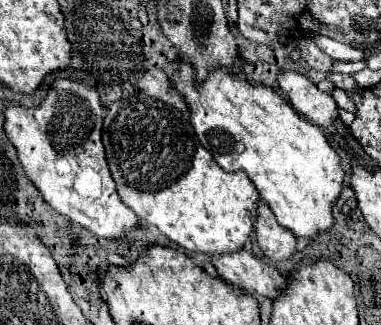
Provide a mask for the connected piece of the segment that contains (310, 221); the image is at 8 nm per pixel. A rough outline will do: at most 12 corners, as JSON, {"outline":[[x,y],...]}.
{"outline":[[219,69],[173,83],[197,139],[277,223],[333,227],[345,171],[273,87]]}

